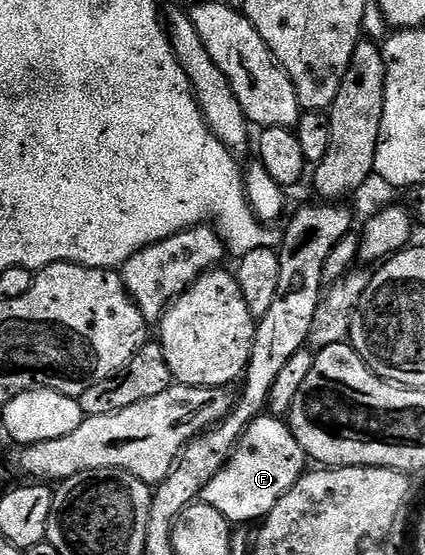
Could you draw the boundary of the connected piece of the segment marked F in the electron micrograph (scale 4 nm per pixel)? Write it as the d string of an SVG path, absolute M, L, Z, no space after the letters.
M263 414L246 428L222 469L202 488L201 503L220 510L231 525L261 522L276 506L276 502L292 490L292 486L307 471L308 457L292 434L285 419Z

